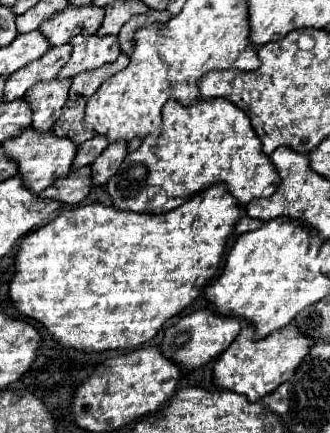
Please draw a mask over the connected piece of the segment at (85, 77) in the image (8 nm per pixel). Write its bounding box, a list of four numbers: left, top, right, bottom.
[69,53,129,97]

